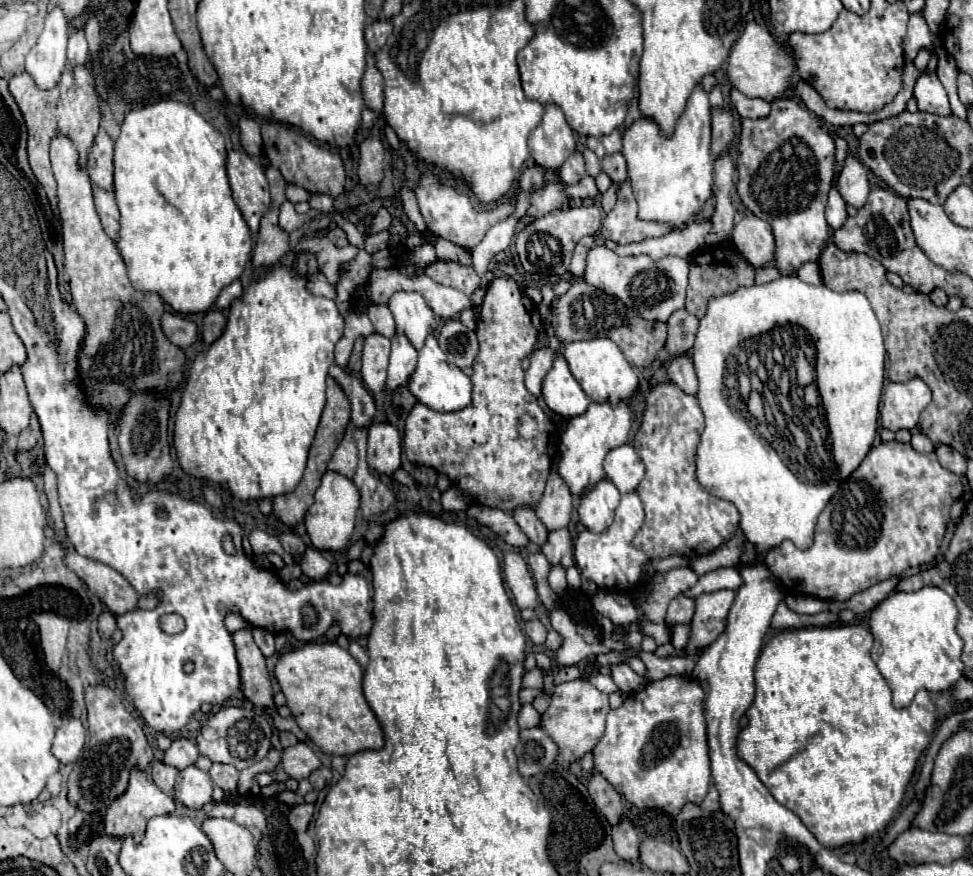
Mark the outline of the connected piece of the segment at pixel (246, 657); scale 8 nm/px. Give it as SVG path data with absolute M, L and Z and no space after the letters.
M245 624L243 630L233 632L233 642L237 650L237 660L241 666L241 682L245 698L253 702L255 708L275 708L273 704L273 692L271 692L271 680L265 666L265 656L253 642L251 634L253 626Z

